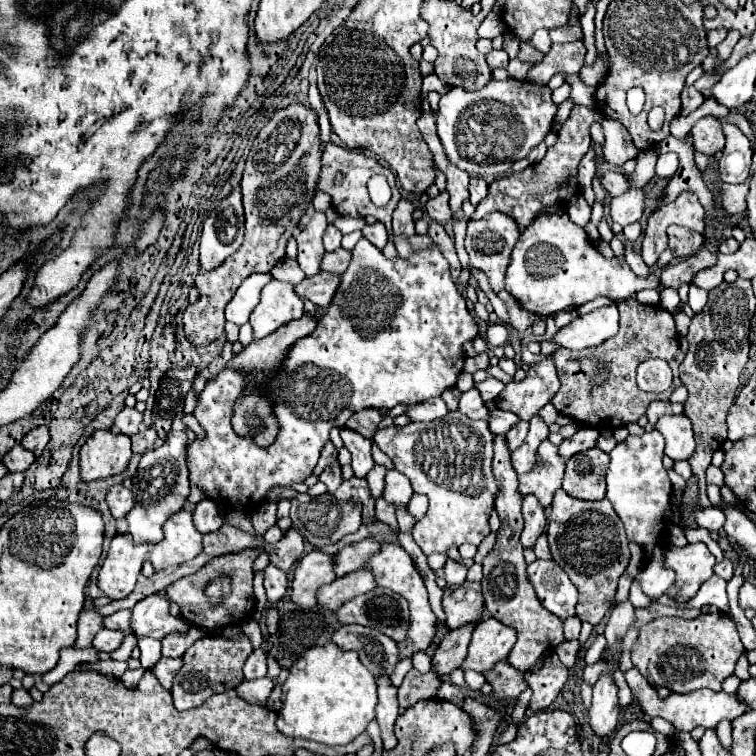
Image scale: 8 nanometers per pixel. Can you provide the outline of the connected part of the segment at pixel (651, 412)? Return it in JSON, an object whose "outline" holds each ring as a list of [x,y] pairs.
{"outline":[[[653,402],[649,408],[647,408],[647,418],[649,422],[655,426],[657,420],[665,414],[683,414],[683,404],[673,404],[673,402]]]}

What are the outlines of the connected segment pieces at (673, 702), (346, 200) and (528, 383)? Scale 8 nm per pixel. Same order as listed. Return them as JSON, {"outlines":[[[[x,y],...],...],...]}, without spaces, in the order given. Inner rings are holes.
{"outlines":[[[[635,666],[625,672],[625,678],[627,678],[627,684],[629,684],[631,692],[639,698],[641,708],[649,716],[661,716],[661,718],[669,720],[675,726],[677,732],[691,732],[697,726],[703,726],[707,730],[715,729],[721,720],[728,719],[732,721],[745,712],[745,706],[741,706],[741,702],[737,702],[735,694],[713,692],[713,690],[701,688],[701,690],[695,690],[695,692],[689,692],[689,694],[671,694],[667,700],[659,700],[657,690],[641,676],[641,672]]],[[[327,142],[325,148],[323,148],[323,172],[321,172],[321,178],[319,178],[319,186],[317,186],[321,192],[329,194],[331,196],[331,202],[333,202],[333,208],[339,216],[347,216],[347,218],[365,218],[365,216],[375,216],[379,222],[383,222],[387,226],[387,230],[391,232],[391,214],[395,210],[395,206],[399,204],[401,200],[401,192],[399,188],[395,186],[395,174],[391,172],[391,168],[379,164],[379,160],[371,158],[371,156],[365,156],[363,152],[357,152],[357,150],[349,150],[349,148],[343,148],[343,146],[337,146],[333,142]],[[337,172],[345,172],[345,182],[339,186],[339,184],[333,184],[333,176]],[[375,174],[383,174],[387,176],[389,180],[389,186],[393,190],[393,196],[389,200],[389,204],[385,208],[377,208],[371,198],[369,198],[369,192],[367,192],[367,180]]],[[[545,356],[533,364],[521,382],[509,382],[495,398],[501,410],[515,412],[521,420],[531,420],[559,390],[559,378],[553,360]]]]}

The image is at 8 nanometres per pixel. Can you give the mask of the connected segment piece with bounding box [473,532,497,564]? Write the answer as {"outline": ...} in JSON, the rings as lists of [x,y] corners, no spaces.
{"outline":[[[491,532],[491,534],[489,534],[489,536],[487,536],[487,538],[485,538],[485,540],[479,544],[479,550],[477,550],[475,558],[473,558],[477,564],[481,564],[481,562],[483,562],[483,558],[485,558],[485,556],[487,556],[487,554],[493,550],[495,540],[497,540],[497,534],[495,534],[495,532]]]}

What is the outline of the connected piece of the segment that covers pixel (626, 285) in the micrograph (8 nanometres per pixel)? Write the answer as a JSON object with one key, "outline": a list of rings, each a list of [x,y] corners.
{"outline":[[[541,216],[527,226],[513,252],[505,274],[505,290],[533,314],[557,314],[561,310],[577,308],[597,296],[609,296],[615,302],[629,298],[643,288],[657,288],[659,278],[637,278],[623,262],[605,260],[589,242],[583,228],[573,224],[569,216]]]}

